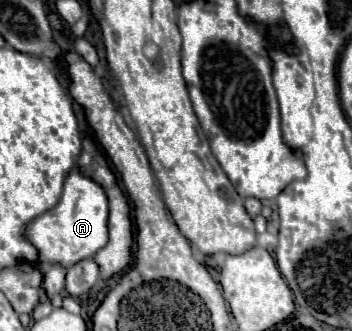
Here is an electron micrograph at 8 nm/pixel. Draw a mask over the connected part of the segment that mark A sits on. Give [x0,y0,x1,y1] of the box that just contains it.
[25,168,109,268]

